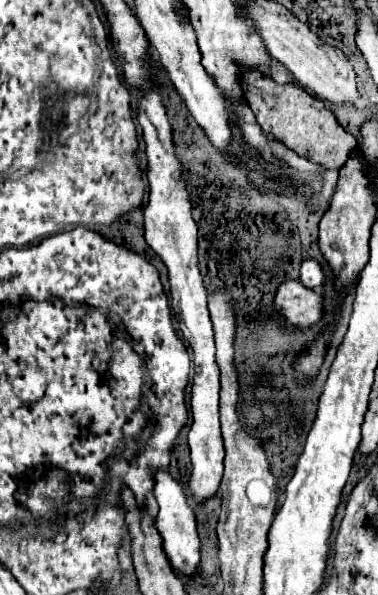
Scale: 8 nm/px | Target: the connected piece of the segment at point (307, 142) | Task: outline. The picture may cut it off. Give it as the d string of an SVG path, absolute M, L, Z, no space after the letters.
M246 73L242 87L246 103L254 111L258 125L296 155L306 157L324 169L342 169L346 161L360 151L358 141L342 125L338 125L332 111L304 89L296 85L278 85L270 77L260 77L260 73Z

